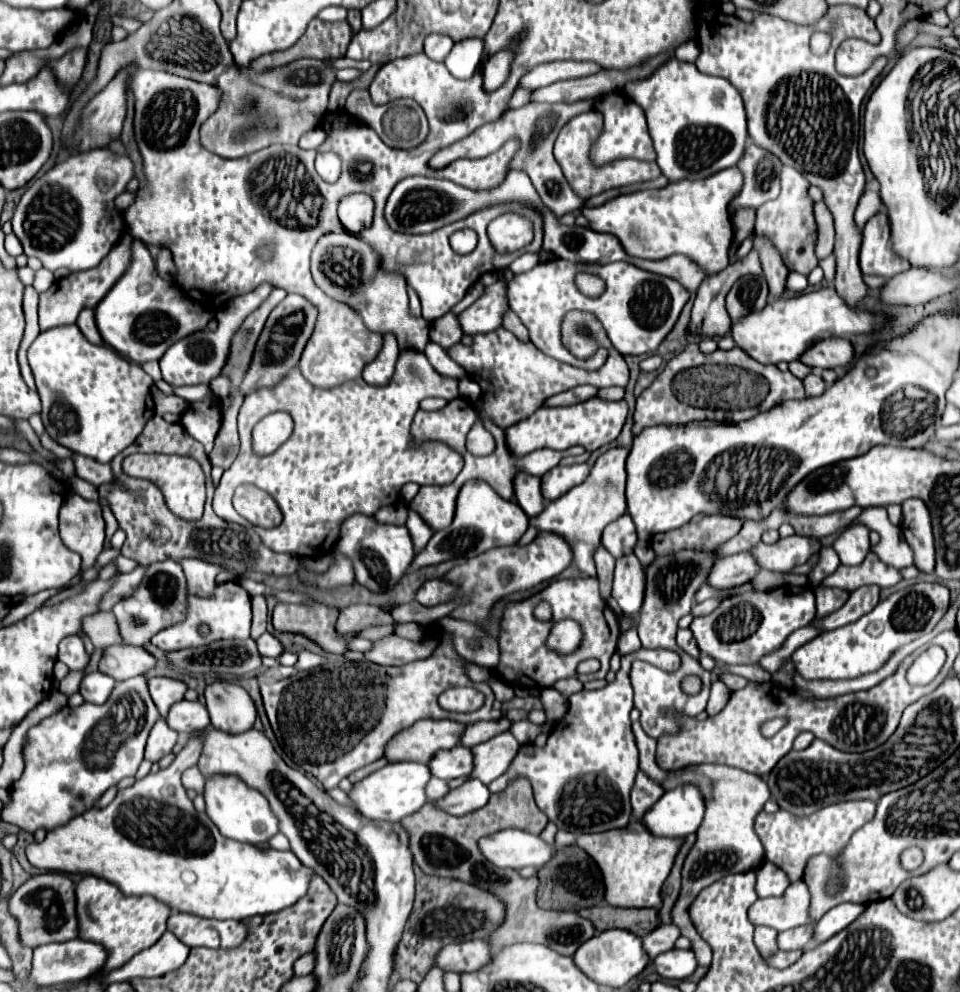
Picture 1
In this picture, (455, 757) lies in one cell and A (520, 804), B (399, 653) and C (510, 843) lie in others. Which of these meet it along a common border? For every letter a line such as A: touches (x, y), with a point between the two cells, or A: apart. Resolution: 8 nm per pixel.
A: apart
B: apart
C: apart

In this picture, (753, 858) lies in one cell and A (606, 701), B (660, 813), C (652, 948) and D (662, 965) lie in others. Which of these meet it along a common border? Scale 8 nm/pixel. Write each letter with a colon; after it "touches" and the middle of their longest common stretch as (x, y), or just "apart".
A: touches (636, 744)
B: touches (701, 793)
C: touches (677, 927)
D: touches (695, 955)

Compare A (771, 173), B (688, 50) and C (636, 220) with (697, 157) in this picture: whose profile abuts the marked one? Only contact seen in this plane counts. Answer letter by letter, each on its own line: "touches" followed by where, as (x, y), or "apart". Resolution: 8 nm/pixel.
A: touches (743, 153)
B: touches (680, 59)
C: touches (704, 177)

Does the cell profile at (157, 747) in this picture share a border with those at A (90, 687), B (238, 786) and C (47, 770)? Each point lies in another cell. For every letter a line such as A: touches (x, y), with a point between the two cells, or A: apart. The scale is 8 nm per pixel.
A: apart
B: apart
C: touches (147, 737)

